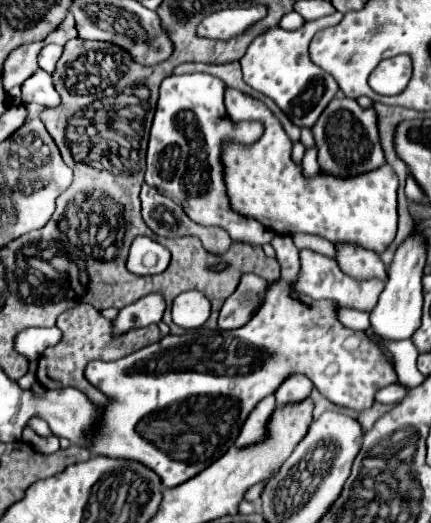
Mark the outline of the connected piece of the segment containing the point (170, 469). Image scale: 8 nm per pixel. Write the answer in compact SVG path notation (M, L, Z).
M276 235L272 247L276 249L282 273L280 279L268 283L266 299L248 325L232 331L194 329L186 335L166 335L118 361L92 361L86 367L88 381L112 399L112 403L104 407L100 425L92 437L92 445L88 447L92 453L144 463L160 475L164 487L176 487L204 471L204 467L210 467L212 461L220 459L224 451L234 445L240 427L252 413L252 407L272 395L288 375L306 375L328 401L354 409L356 413L374 405L378 389L398 381L394 365L388 361L380 345L370 341L364 331L352 331L340 323L336 303L322 299L310 305L300 301L300 297L292 297L296 291L292 291L288 283L292 283L300 273L298 249L294 247L292 237Z

